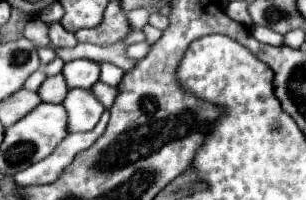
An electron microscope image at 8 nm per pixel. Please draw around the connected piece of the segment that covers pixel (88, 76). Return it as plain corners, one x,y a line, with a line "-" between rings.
75,60
67,62
63,76
71,88
91,88
99,80
99,64
93,60

